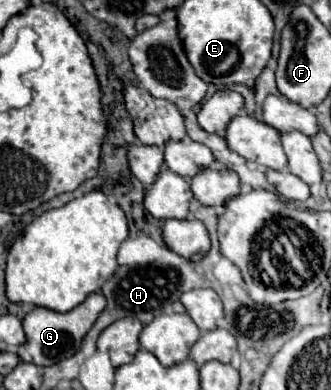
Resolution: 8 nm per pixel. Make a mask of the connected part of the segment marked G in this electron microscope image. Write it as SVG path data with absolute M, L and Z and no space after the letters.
M95 292L95 294L89 294L79 306L75 306L69 312L55 312L55 310L47 310L47 308L41 308L41 306L31 308L23 318L27 342L23 342L23 346L19 346L17 356L23 362L31 362L31 364L37 364L37 366L51 366L51 364L55 364L63 358L73 356L81 346L83 336L93 326L95 318L103 312L105 306L107 306L107 302L105 302L103 294Z

